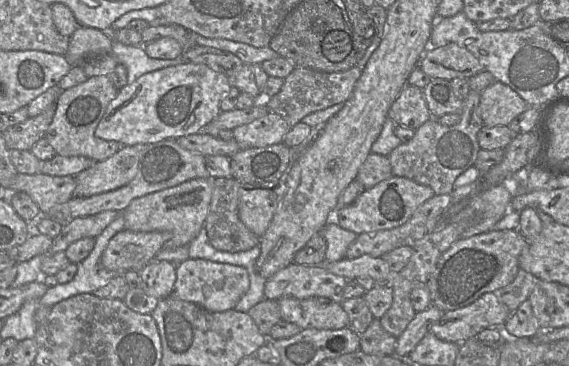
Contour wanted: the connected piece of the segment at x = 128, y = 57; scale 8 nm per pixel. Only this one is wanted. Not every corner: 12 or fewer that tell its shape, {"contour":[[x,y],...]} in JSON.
{"contour":[[112,41],[111,53],[126,67],[128,84],[146,73],[185,63],[150,58],[144,48]]}

